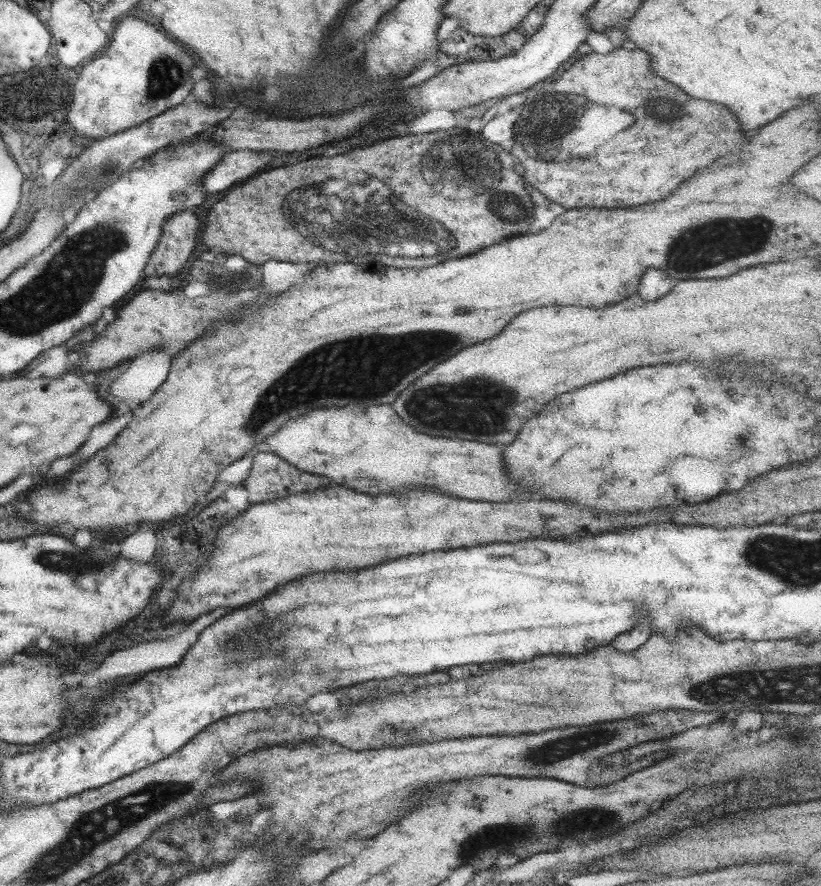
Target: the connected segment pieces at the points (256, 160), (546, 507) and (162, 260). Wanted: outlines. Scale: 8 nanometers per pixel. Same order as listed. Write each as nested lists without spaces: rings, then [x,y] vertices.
[[[239,149],[227,151],[213,168],[210,168],[201,179],[205,194],[219,192],[230,188],[235,183],[242,183],[258,172],[266,170],[271,162],[273,151],[253,151]]]
[[[329,484],[327,487],[318,488],[310,493],[297,493],[287,495],[281,499],[271,500],[267,502],[251,503],[244,511],[235,517],[233,522],[229,522],[225,528],[219,530],[217,538],[215,538],[215,552],[211,554],[211,560],[197,572],[197,576],[191,580],[189,590],[185,594],[177,594],[175,602],[171,604],[169,612],[165,614],[165,620],[181,620],[181,622],[189,622],[193,618],[197,618],[199,614],[207,614],[213,608],[237,608],[241,604],[247,604],[249,600],[261,600],[263,596],[267,596],[267,592],[273,592],[275,588],[279,588],[279,584],[287,584],[291,580],[299,580],[303,576],[315,574],[315,572],[337,572],[337,570],[357,570],[357,568],[367,568],[367,566],[375,566],[387,560],[397,560],[401,556],[407,554],[423,554],[423,552],[435,552],[435,550],[450,551],[453,549],[463,549],[479,546],[479,544],[493,543],[511,543],[531,540],[531,536],[535,539],[551,540],[570,540],[580,538],[580,536],[595,536],[599,533],[607,533],[609,531],[616,532],[625,528],[625,520],[629,522],[630,513],[609,513],[609,512],[591,512],[591,510],[583,510],[583,508],[573,508],[569,504],[563,502],[549,502],[549,500],[522,501],[525,504],[503,504],[505,501],[475,501],[475,500],[455,500],[455,497],[443,496],[442,492],[429,492],[429,490],[409,490],[405,494],[399,496],[361,496],[361,492],[351,492],[351,489],[343,485]]]
[[[181,211],[167,219],[154,252],[144,266],[143,276],[160,277],[163,274],[179,276],[181,266],[191,259],[199,232],[199,220],[192,212]]]

